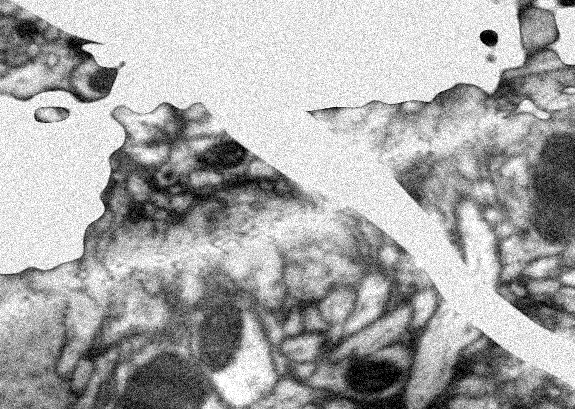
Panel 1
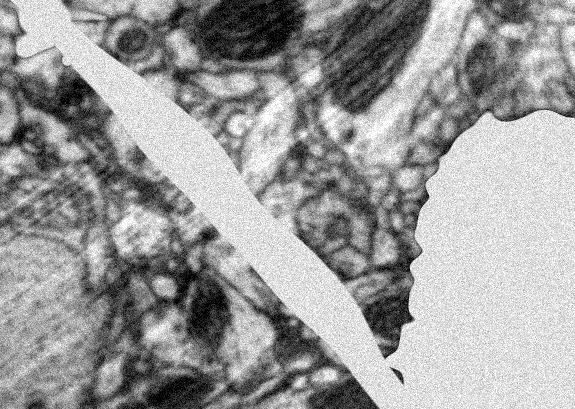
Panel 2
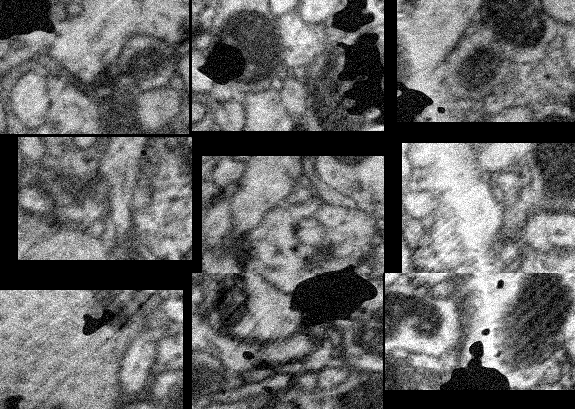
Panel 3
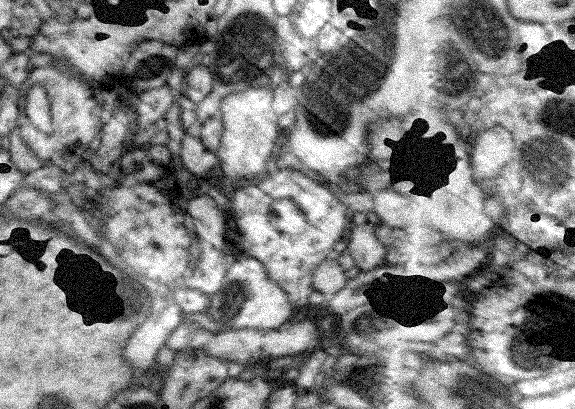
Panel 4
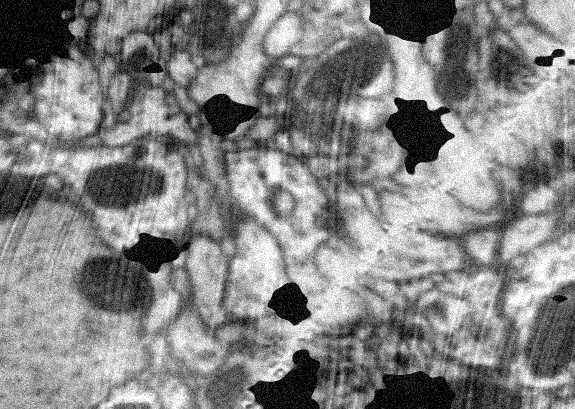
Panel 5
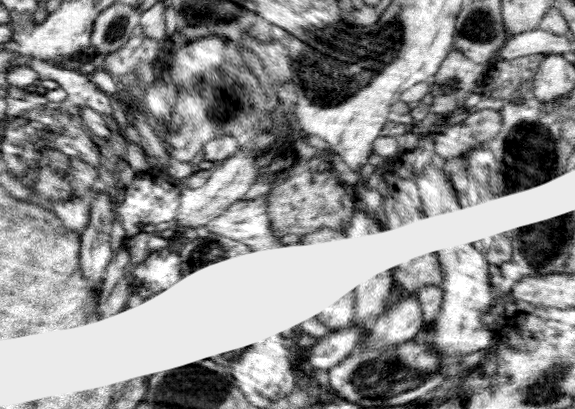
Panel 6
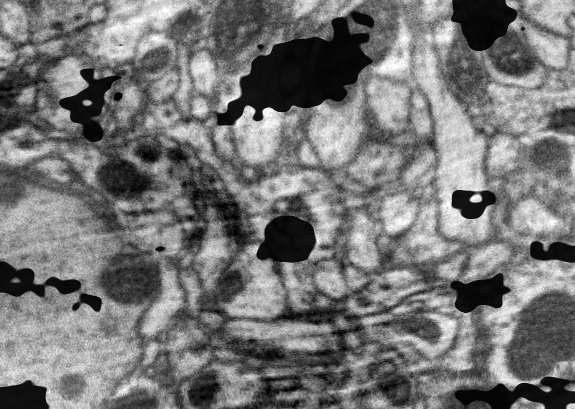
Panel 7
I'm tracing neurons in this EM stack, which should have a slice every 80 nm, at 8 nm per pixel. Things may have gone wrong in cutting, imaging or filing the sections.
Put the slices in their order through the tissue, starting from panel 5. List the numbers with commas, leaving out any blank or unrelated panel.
5, 7, 4, 3, 2, 6, 1

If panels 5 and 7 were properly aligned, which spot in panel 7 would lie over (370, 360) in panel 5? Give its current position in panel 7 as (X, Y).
(362, 386)

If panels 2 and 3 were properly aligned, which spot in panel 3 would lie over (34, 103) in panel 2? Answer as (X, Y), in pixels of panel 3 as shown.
(63, 87)

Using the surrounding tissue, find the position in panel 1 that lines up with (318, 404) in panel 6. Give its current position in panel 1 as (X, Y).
(308, 400)

